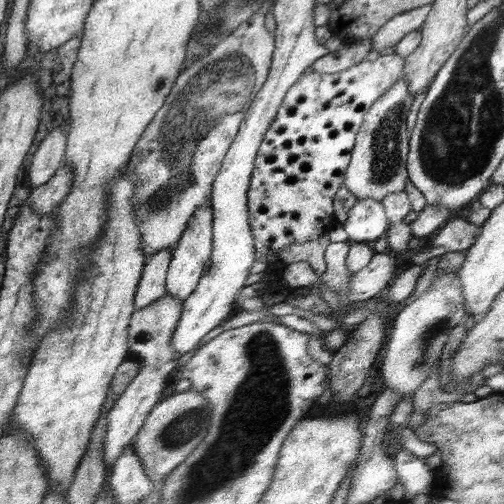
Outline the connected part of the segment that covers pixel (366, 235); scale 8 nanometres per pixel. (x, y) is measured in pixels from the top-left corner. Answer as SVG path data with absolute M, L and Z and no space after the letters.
M358 199L348 210L348 219L342 224L349 242L374 244L388 230L389 218L380 201Z

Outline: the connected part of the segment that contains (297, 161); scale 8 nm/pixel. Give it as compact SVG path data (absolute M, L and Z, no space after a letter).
M386 54L380 55L374 61L364 60L351 66L348 70L342 72L337 72L334 74L321 74L320 72L314 72L309 74L304 74L296 83L290 87L288 94L284 98L284 102L278 109L277 118L273 122L272 126L269 128L268 134L262 141L260 150L257 154L256 166L253 170L252 182L249 186L248 201L249 201L249 226L252 229L254 241L256 242L256 249L259 256L266 256L268 258L267 263L269 266L266 267L263 278L259 283L264 283L266 285L265 294L269 293L285 293L288 295L293 292L292 287L286 287L284 280L282 280L282 275L286 272L286 265L282 264L280 261L281 252L288 247L292 247L293 244L304 244L309 243L310 240L320 240L322 234L326 234L334 224L336 220L330 218L334 216L334 210L332 210L332 200L334 200L334 194L336 194L336 188L340 188L342 180L345 180L345 174L347 174L346 168L349 168L348 162L352 162L352 153L350 150L356 146L356 136L357 132L361 130L362 123L366 118L366 114L370 107L377 102L378 99L382 98L388 89L397 83L398 80L402 79L404 76L405 68L405 57L398 56L398 54Z

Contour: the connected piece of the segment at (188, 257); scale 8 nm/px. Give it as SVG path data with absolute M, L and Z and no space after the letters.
M211 206L198 208L198 212L190 220L186 227L185 234L174 249L171 250L173 258L169 264L169 275L166 280L166 288L171 295L181 301L189 298L201 283L202 274L206 262L212 258L213 254L213 209Z

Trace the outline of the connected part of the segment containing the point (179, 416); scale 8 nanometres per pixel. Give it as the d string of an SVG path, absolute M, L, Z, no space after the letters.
M192 388L168 396L150 411L145 426L134 437L132 446L144 466L145 473L152 479L152 482L160 483L164 478L172 474L179 464L184 463L189 455L193 454L193 450L205 440L205 436L209 432L210 419L211 406L209 400Z

